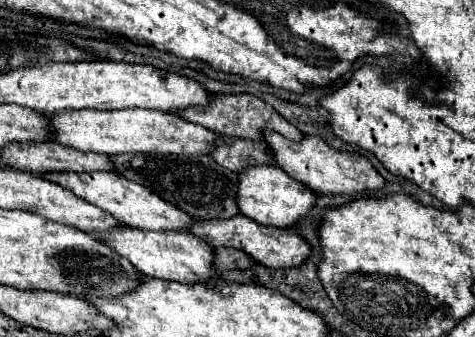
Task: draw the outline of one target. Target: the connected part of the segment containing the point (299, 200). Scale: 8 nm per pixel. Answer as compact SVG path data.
M277 166L243 168L243 172L239 172L237 178L239 178L239 192L237 192L239 212L243 212L247 218L251 218L259 224L289 228L301 216L305 216L305 212L309 208L313 208L313 204L315 204L313 190L309 190L301 182L295 182Z

